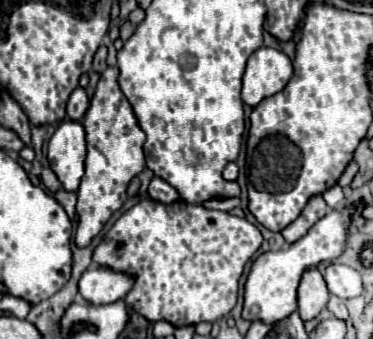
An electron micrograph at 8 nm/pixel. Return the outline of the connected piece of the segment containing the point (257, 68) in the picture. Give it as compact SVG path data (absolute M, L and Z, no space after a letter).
M262 46L246 62L242 76L243 103L256 106L262 98L280 92L292 78L292 72L292 60L282 50Z

